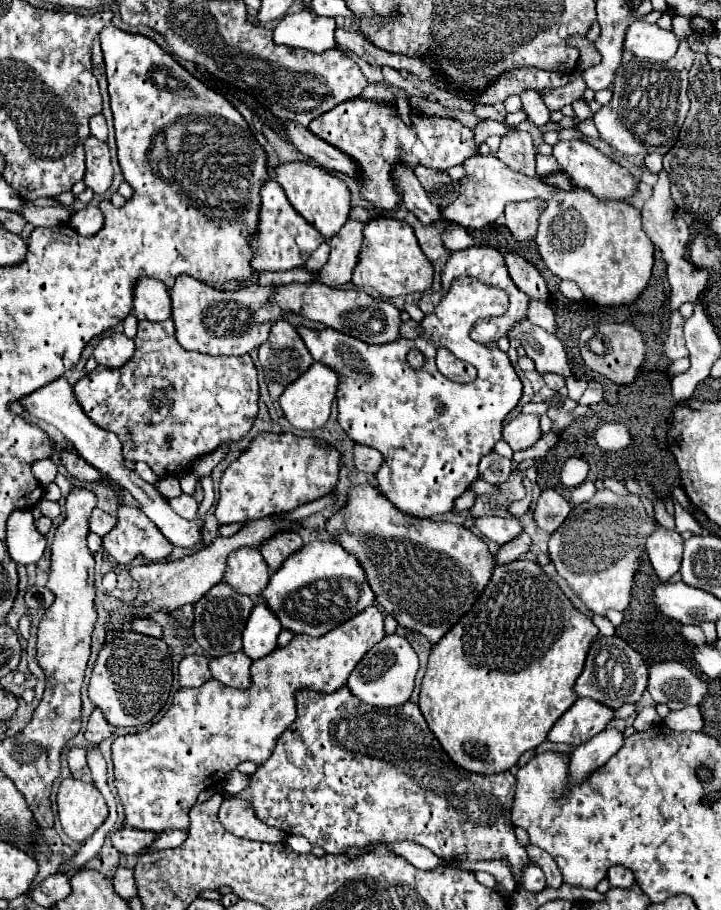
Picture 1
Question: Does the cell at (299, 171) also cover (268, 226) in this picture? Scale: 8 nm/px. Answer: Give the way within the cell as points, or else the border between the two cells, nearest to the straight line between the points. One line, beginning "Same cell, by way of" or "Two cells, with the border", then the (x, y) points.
Two cells, with the border (274, 177), (276, 182), (283, 188), (283, 191), (285, 191), (288, 202), (291, 203), (293, 209), (298, 211), (303, 216), (303, 219), (314, 227)

